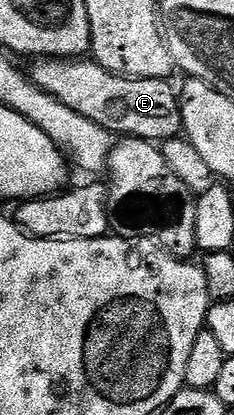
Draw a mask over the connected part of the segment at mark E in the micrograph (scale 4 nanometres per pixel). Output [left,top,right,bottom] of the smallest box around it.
[30,57,184,141]

